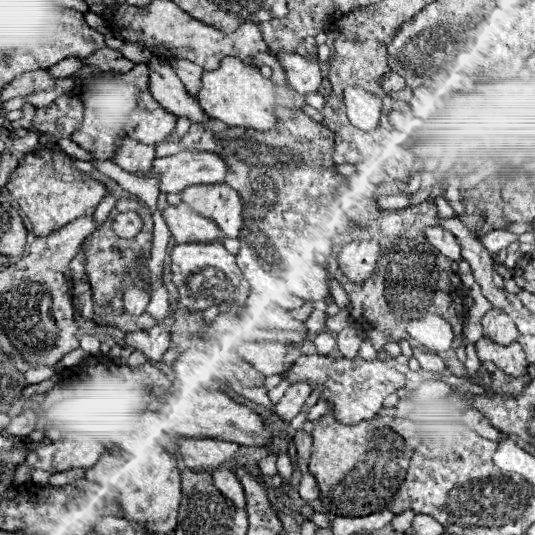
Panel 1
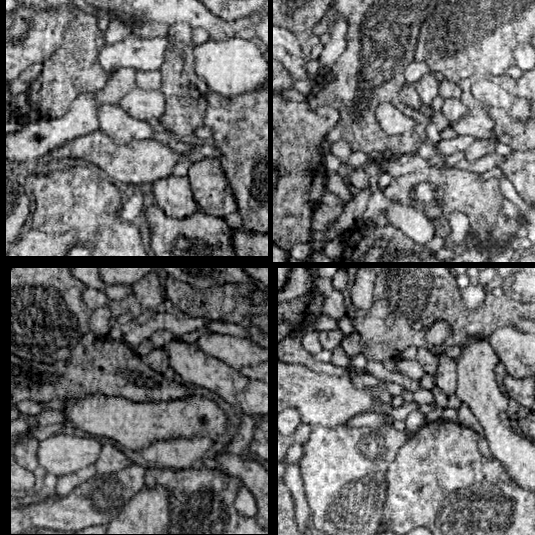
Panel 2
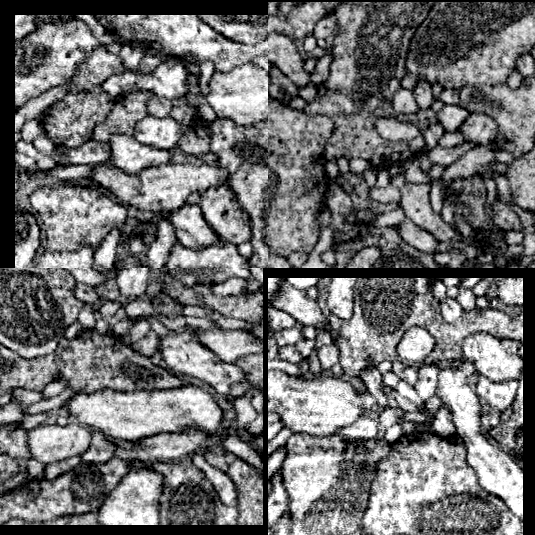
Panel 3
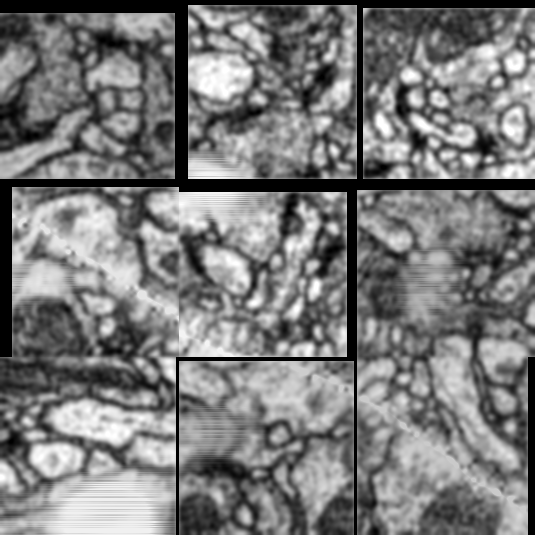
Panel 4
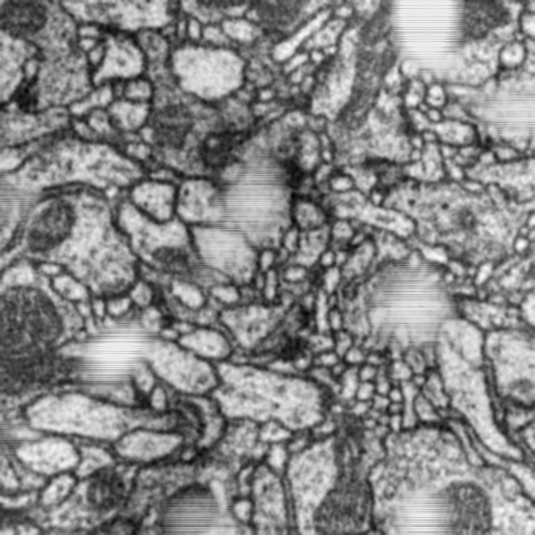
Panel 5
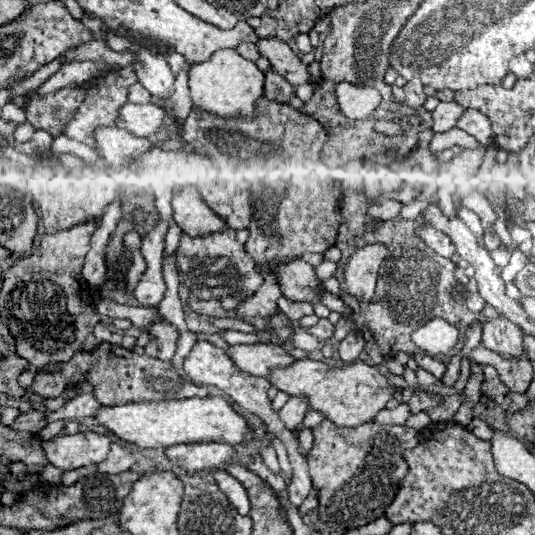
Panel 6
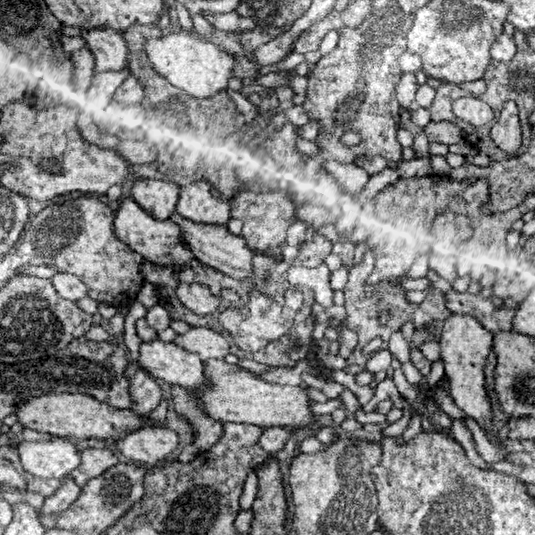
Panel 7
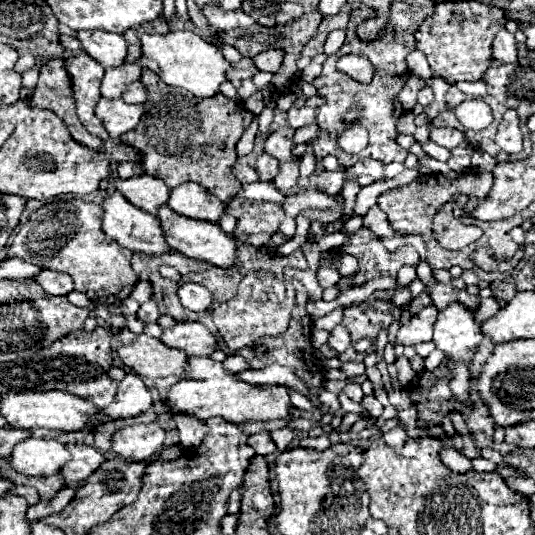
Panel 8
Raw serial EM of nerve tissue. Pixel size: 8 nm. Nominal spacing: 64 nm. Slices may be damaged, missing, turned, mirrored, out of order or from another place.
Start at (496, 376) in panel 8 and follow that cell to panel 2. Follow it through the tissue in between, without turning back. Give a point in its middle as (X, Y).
(524, 355)

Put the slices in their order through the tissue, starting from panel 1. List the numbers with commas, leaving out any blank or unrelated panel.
1, 6, 3, 2, 4, 5, 7, 8

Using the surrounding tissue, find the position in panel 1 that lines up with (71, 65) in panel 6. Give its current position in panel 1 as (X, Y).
(75, 71)

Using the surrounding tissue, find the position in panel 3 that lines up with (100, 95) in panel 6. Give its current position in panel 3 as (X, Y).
(123, 110)

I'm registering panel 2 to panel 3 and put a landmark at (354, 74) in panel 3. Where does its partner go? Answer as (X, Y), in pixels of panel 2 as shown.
(359, 66)

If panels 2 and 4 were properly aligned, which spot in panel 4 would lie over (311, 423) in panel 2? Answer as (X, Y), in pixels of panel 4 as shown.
(305, 432)

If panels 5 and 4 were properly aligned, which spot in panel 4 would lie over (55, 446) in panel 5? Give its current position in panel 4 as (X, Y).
(59, 449)

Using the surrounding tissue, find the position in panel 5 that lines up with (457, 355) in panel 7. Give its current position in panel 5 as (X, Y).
(451, 353)

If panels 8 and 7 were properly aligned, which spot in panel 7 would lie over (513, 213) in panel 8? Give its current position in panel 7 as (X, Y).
(507, 211)

